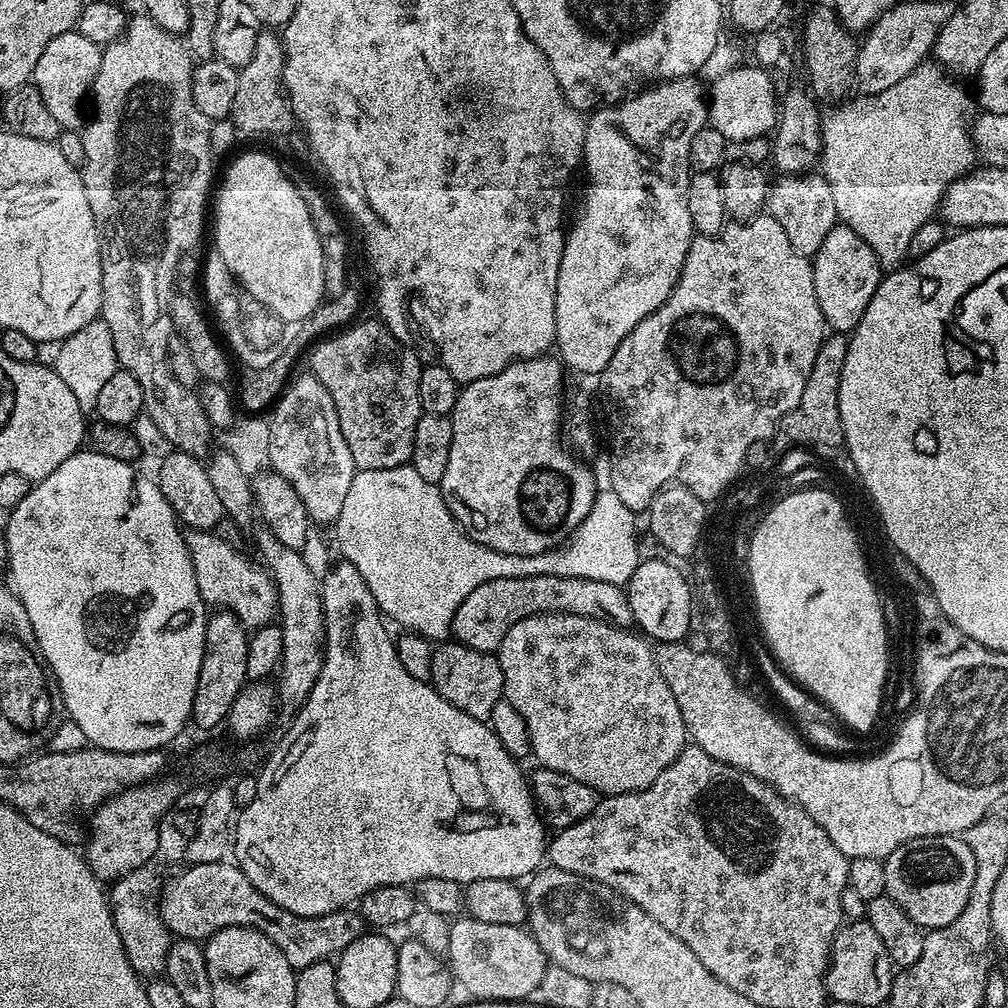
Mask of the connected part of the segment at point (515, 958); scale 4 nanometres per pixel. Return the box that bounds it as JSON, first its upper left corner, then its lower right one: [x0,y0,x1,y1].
[446,918,546,1000]

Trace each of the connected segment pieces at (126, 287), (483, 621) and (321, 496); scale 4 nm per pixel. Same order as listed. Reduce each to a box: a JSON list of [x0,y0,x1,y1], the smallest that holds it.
[[80,14,214,458],[452,576,634,653],[268,374,358,525]]

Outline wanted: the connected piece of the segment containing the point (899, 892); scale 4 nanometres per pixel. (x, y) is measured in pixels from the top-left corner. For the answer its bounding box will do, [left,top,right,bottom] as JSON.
[884,835,974,930]

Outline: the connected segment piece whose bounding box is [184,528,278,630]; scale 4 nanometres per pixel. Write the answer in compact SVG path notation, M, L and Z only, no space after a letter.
M190 528L184 532L186 550L190 550L190 562L194 562L198 594L202 594L205 605L234 613L249 630L273 623L278 616L278 594L276 583L272 581L267 567L260 562L255 564L230 541L216 535L220 534L215 531L203 532L197 528Z

